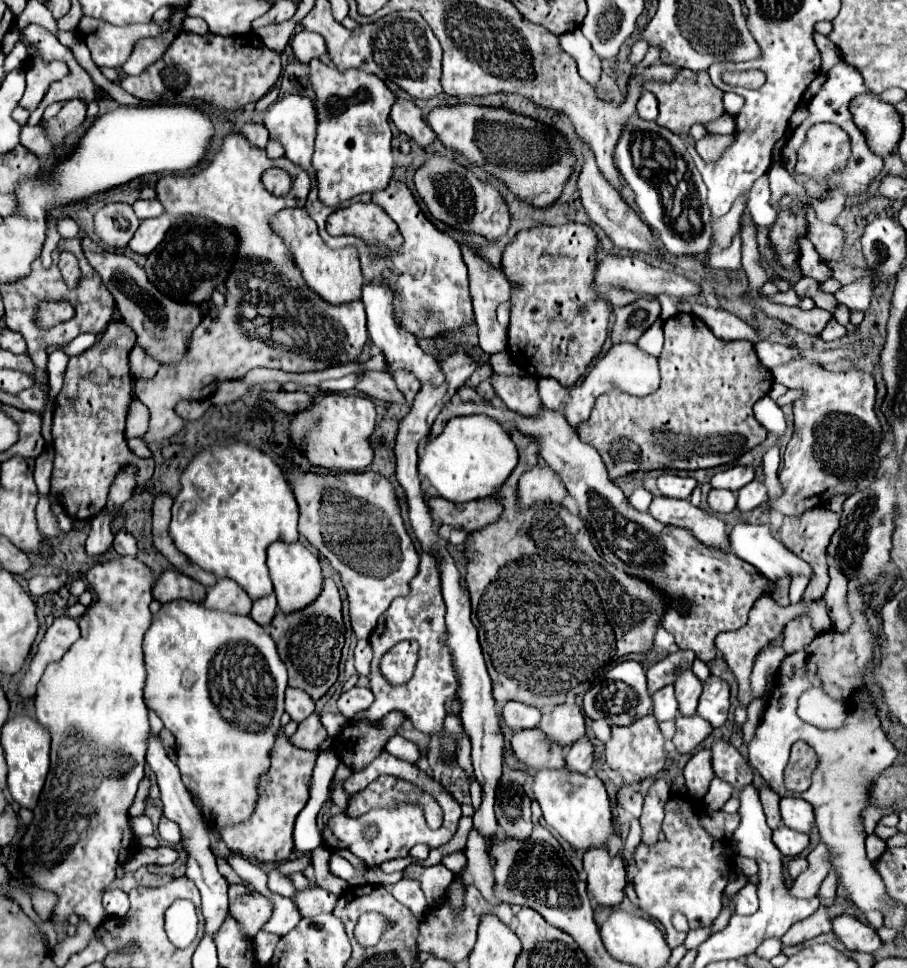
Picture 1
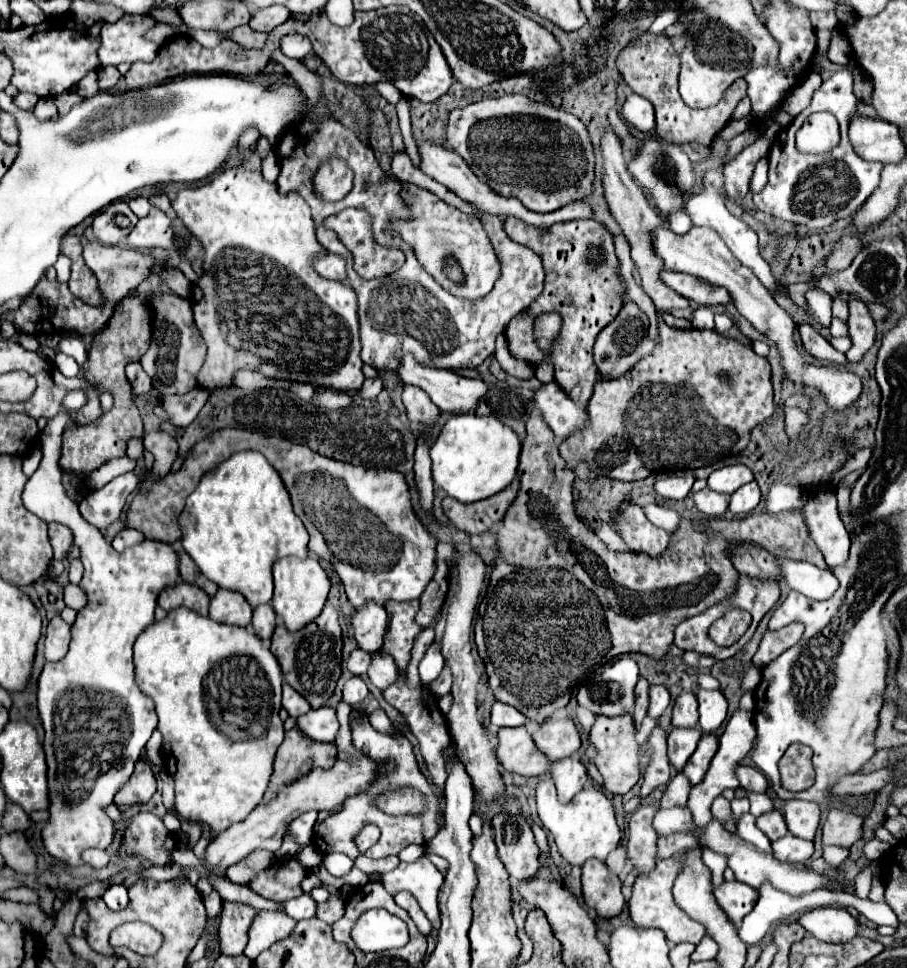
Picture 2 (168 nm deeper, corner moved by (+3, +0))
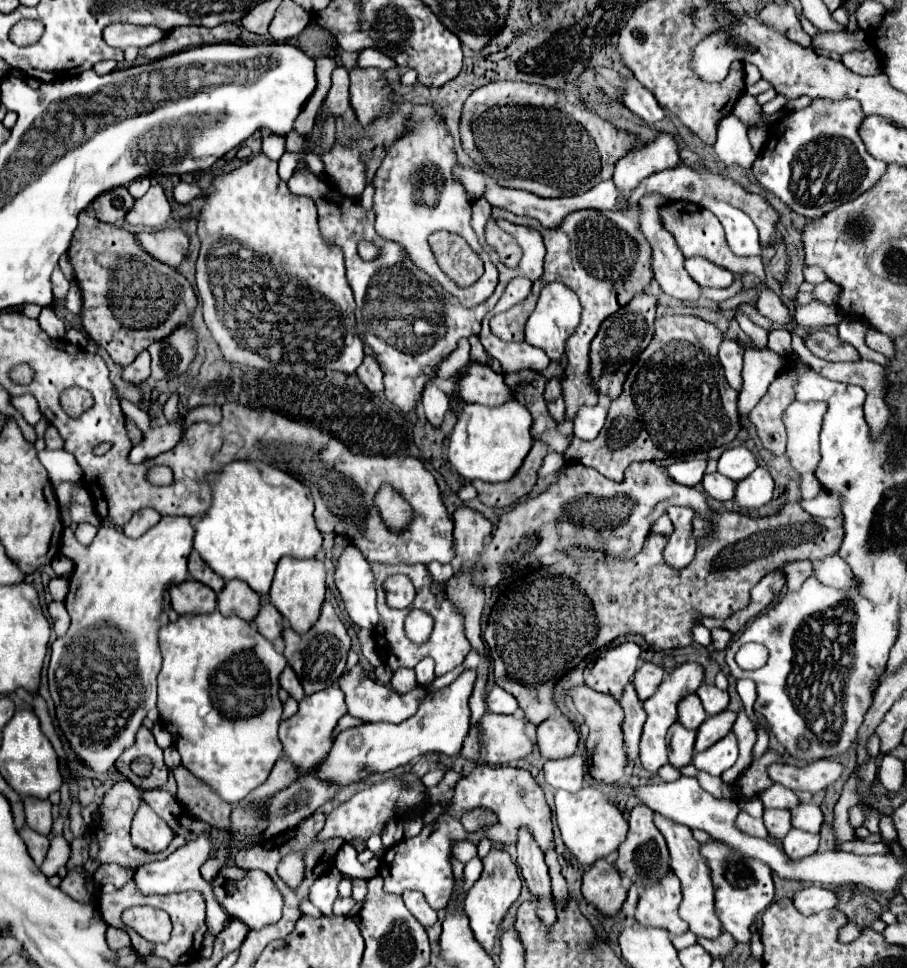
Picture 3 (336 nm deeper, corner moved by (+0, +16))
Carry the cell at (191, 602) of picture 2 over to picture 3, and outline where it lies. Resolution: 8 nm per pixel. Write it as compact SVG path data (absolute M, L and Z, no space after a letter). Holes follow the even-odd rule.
M186 580L170 588L172 608L178 614L194 614L194 612L214 612L216 610L216 594L212 588L196 582Z

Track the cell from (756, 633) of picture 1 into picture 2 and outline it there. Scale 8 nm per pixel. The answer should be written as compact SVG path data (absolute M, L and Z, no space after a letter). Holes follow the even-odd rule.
M791 624L781 630L775 630L775 632L767 630L759 646L760 650L763 650L763 662L766 666L777 656L783 654L785 650L797 644L801 638L801 632L803 632L803 628L799 624Z

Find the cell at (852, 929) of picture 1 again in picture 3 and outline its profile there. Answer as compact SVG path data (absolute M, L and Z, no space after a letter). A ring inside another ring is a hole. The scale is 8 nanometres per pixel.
M810 886L794 894L794 906L802 914L818 914L822 910L836 910L838 896L822 886Z

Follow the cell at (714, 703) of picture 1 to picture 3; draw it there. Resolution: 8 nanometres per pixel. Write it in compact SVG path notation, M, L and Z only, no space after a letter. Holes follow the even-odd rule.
M702 684L696 690L696 694L700 696L700 700L702 700L704 710L706 710L708 716L714 716L718 712L724 712L726 706L728 706L728 692L716 688L714 684Z

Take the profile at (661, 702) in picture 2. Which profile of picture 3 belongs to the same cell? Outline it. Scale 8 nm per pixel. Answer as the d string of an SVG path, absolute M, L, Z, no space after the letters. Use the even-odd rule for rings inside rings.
M646 662L638 672L636 672L636 692L638 692L638 698L640 700L648 700L656 688L662 684L666 676L666 670L662 666L656 666L656 664L650 664Z

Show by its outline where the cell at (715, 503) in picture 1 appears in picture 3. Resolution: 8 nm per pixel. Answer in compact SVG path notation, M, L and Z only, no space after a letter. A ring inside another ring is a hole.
M718 472L714 474L704 474L702 478L702 488L706 494L710 494L716 500L732 500L734 498L734 482Z

